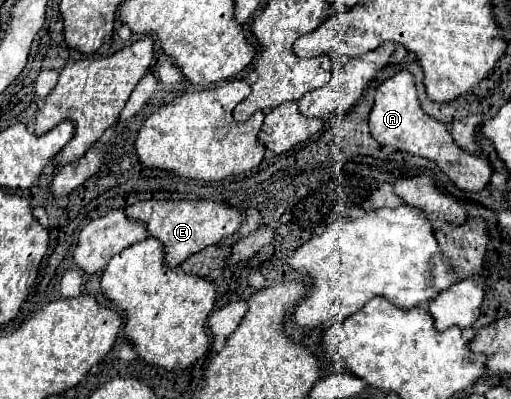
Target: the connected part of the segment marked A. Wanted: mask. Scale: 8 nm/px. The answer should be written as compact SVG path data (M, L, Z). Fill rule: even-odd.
M400 71L394 77L390 77L378 85L374 105L372 105L370 117L368 117L368 129L370 129L370 135L380 145L390 145L396 151L426 157L426 159L434 161L438 165L438 169L444 175L448 175L448 179L460 191L468 191L468 193L482 191L490 181L490 175L492 175L490 161L484 157L460 151L456 147L450 131L446 129L446 125L428 117L422 111L422 107L418 103L416 87L414 87L414 77L408 71Z

